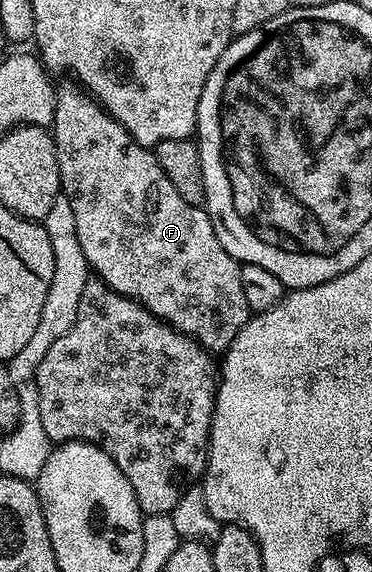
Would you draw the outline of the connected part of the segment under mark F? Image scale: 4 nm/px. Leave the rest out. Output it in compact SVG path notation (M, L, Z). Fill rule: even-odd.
M72 80L67 81L56 86L56 107L54 108L50 133L53 140L56 141L62 198L63 201L68 201L68 210L72 213L72 226L76 229L73 230L74 236L78 240L78 244L82 244L82 256L86 256L91 273L99 281L106 283L114 292L124 294L127 298L135 298L155 318L173 326L174 329L182 332L188 338L193 338L205 350L209 352L227 350L228 345L234 340L234 336L238 336L238 332L248 323L250 317L246 296L242 293L241 263L236 262L234 256L230 256L230 252L226 252L226 248L222 248L222 240L218 240L218 236L214 232L214 224L210 220L207 209L194 204L186 204L186 200L182 200L182 196L178 196L174 184L170 184L166 172L162 172L155 153L149 147L138 145L130 136L130 132L126 132L126 128L122 128L122 124L113 120L104 111L103 106L83 86Z

